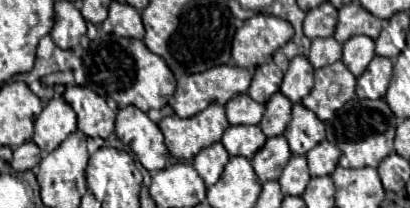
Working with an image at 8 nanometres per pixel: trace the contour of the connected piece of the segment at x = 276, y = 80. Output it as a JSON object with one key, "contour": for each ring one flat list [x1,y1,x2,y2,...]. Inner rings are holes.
{"contour":[[273,60,265,62,265,64,261,64,261,66,255,68,255,74,253,74,253,80,251,80,251,86,249,86,247,94,255,102,265,104,275,92,279,92,281,78,283,78,281,68]]}

